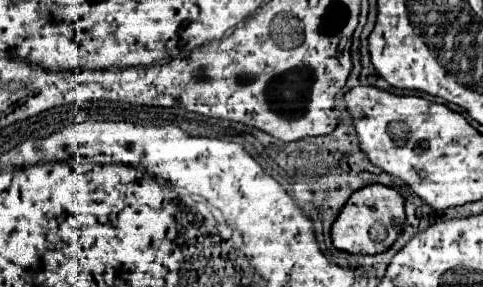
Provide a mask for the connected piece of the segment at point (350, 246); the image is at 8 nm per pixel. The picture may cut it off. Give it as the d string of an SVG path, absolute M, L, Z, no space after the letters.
M369 184L349 198L339 218L333 224L331 238L335 248L351 254L381 254L389 250L401 236L405 226L405 200L403 196L387 186Z

